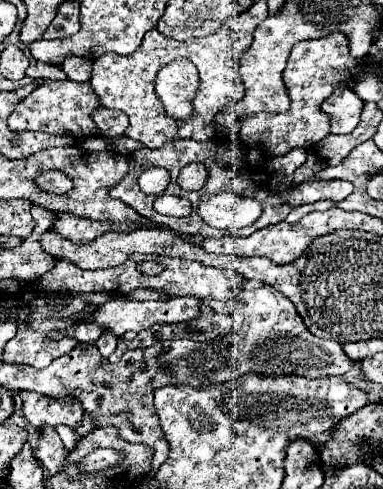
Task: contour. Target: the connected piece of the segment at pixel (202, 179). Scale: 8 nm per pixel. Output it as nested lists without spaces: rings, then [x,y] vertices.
[[[191,163],[185,165],[177,177],[177,183],[185,191],[199,191],[203,189],[208,180],[207,167],[203,163]]]

